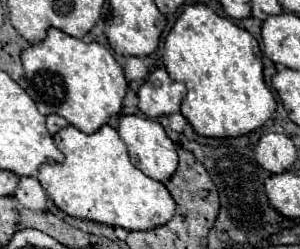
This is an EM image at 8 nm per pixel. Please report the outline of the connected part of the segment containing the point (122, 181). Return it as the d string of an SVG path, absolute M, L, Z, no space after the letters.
M68 125L54 135L54 143L64 153L64 161L40 165L38 181L54 205L64 213L112 227L124 227L126 231L148 231L172 219L178 207L176 201L160 181L150 179L132 165L126 145L114 127L102 125L96 133L86 135L74 125Z

